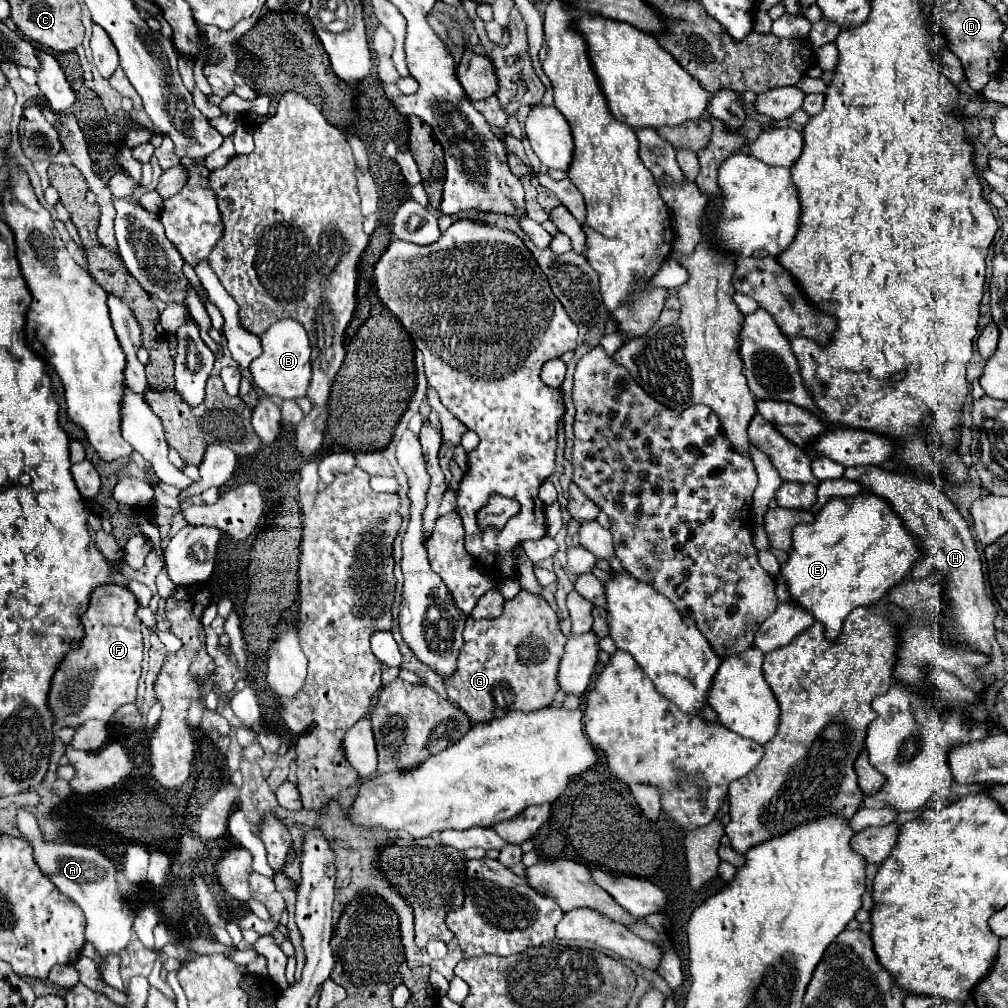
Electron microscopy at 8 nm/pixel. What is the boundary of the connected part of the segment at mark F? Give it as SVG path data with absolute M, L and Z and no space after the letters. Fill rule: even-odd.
M104 584L92 592L90 606L82 616L84 640L74 650L68 652L68 656L62 660L62 664L58 666L58 670L52 678L48 704L56 716L58 726L78 728L90 718L108 722L110 716L120 706L136 702L138 678L140 678L140 670L142 670L142 622L136 614L138 606L140 604L138 604L136 596L128 588L118 586L118 584Z

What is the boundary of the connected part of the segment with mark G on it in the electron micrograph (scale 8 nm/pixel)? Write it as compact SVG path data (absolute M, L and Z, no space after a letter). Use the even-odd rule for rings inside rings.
M520 590L512 600L506 600L502 616L494 620L466 620L464 646L458 654L458 672L454 672L450 680L444 680L446 694L474 722L490 722L492 718L506 716L510 708L522 712L546 708L558 692L558 664L562 660L564 646L566 636L558 626L556 612L548 606L544 598Z

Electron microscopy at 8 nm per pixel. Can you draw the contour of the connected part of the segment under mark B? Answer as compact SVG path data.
M278 320L270 326L262 336L262 354L250 364L254 384L264 390L266 396L280 396L280 398L302 398L310 386L310 342L306 330L296 320Z

